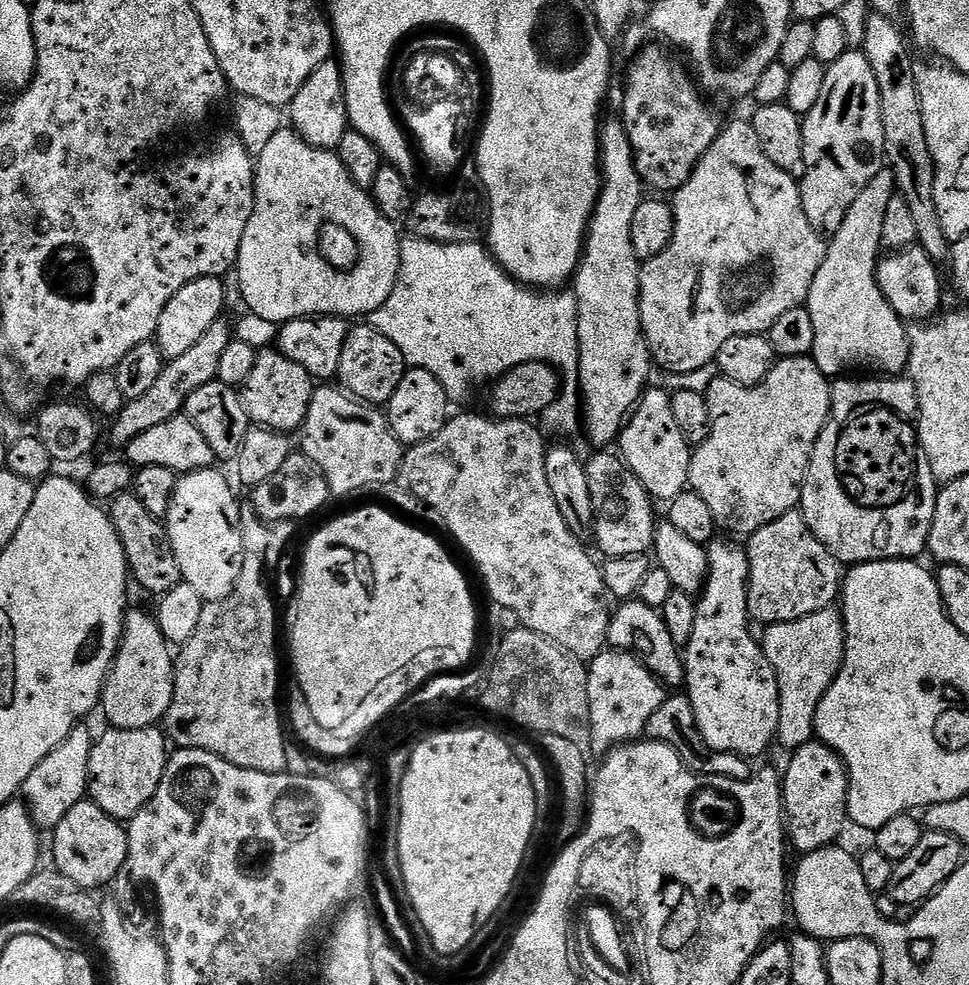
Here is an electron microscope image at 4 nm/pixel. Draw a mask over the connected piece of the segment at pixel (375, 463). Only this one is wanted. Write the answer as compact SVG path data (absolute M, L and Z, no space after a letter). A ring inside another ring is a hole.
M320 386L313 391L298 439L299 451L322 470L333 497L348 496L363 488L380 488L399 477L402 445L394 438L387 415L339 387Z

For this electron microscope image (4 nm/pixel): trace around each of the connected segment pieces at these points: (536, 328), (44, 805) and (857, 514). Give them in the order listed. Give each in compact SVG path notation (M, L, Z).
M404 238L400 241L400 269L394 290L390 290L390 298L378 306L378 310L370 317L372 327L378 330L378 334L386 334L398 350L402 350L402 358L405 365L430 370L438 382L442 382L442 390L451 403L462 401L470 392L470 384L489 383L504 376L510 370L519 365L528 364L531 361L542 362L555 368L561 382L560 391L556 393L556 401L550 405L545 412L540 413L538 424L549 437L559 438L561 441L571 441L571 436L580 436L582 432L582 408L578 401L580 394L580 343L578 342L578 306L576 305L576 293L572 290L533 290L529 285L521 284L519 280L507 272L499 262L492 257L483 243L474 244L443 244L442 242L430 242L429 240L417 240L415 238Z
M77 726L58 747L50 750L50 754L46 754L46 758L42 758L42 762L38 762L38 766L34 766L30 778L26 778L22 800L28 805L28 813L32 815L32 821L35 822L37 829L54 830L58 822L62 822L62 818L66 818L66 814L88 796L93 743L94 736L91 736L84 726Z
M903 375L852 379L856 378L840 378L832 384L832 413L814 446L800 491L798 511L804 515L814 538L818 538L841 565L920 558L928 547L938 485L916 434L916 387Z

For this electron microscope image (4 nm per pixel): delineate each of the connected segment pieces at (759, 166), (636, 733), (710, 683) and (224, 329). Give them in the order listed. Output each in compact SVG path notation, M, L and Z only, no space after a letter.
M747 119L736 120L733 124L725 123L720 129L720 135L702 154L702 158L694 166L688 181L676 189L670 200L672 217L676 225L672 231L670 242L662 254L643 261L640 265L640 321L644 336L648 339L648 348L652 359L657 365L661 364L664 372L689 372L699 370L701 366L713 363L718 350L722 350L726 338L734 338L742 334L766 334L786 314L786 310L807 305L810 286L814 283L814 274L818 274L818 266L822 266L822 258L828 245L825 237L806 218L806 210L802 210L802 198L797 177L786 174L779 166L774 166L770 158L762 150L762 142L758 142L758 134L754 134L751 123Z
M605 650L587 661L588 681L586 694L590 694L590 738L593 753L607 754L619 744L627 744L644 736L646 722L662 706L666 698L666 685L630 650Z
M717 536L706 547L707 582L697 599L694 631L682 654L684 688L703 741L719 752L753 758L775 741L781 712L777 675L763 645L752 640L748 630L747 549L728 536Z
M224 318L216 320L214 326L210 326L210 330L206 330L206 334L202 334L202 338L198 338L198 342L194 342L194 346L186 350L186 354L182 354L182 358L167 361L157 380L154 381L154 386L150 386L150 390L146 390L142 398L127 401L124 408L115 415L111 421L112 440L120 450L127 449L128 444L134 442L134 438L138 438L138 434L158 426L161 422L170 422L170 418L181 415L186 398L194 394L194 390L216 379L218 365L222 362L222 353L234 339L233 325L227 324L226 320Z

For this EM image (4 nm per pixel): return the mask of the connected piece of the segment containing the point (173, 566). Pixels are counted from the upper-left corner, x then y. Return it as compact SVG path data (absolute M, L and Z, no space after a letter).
M134 498L121 499L119 504L120 509L114 512L114 523L118 538L122 542L122 550L128 559L131 579L135 583L137 580L146 591L153 592L153 597L166 595L182 581L178 570L178 558L174 558L165 521L154 518L154 514L148 513L146 506L142 506L142 502Z

